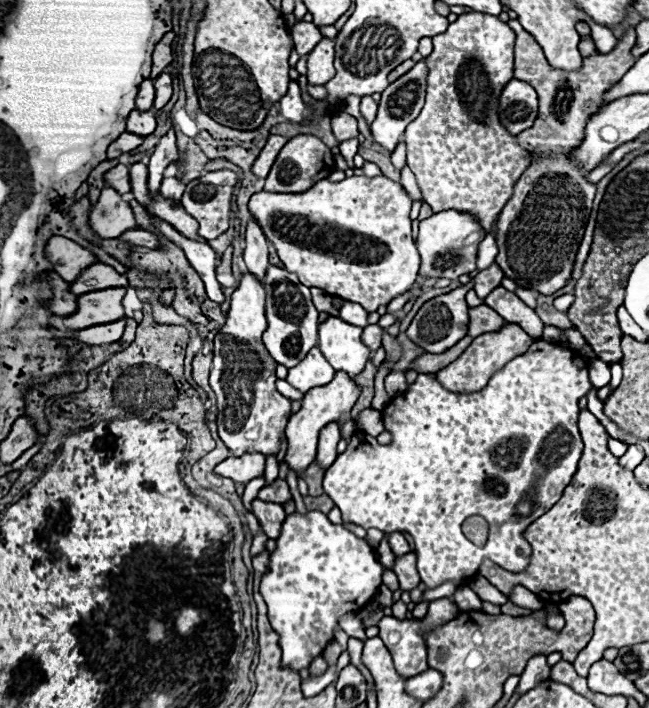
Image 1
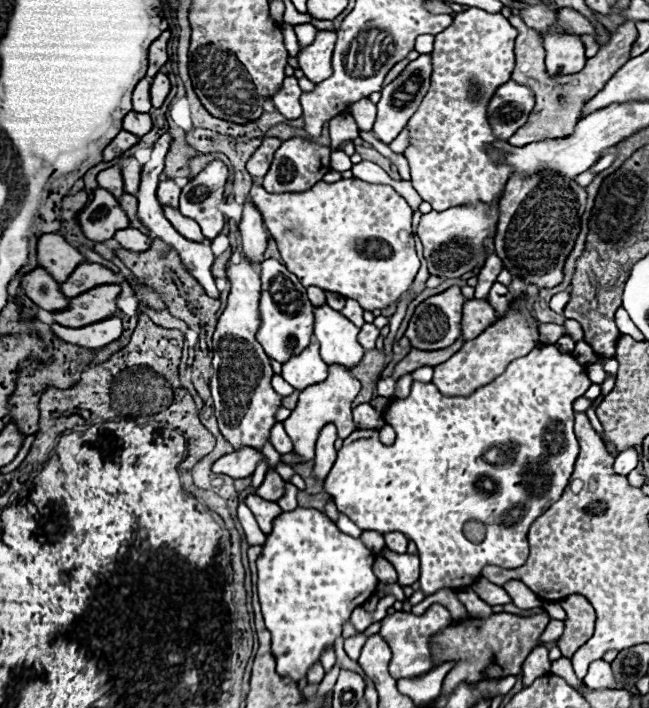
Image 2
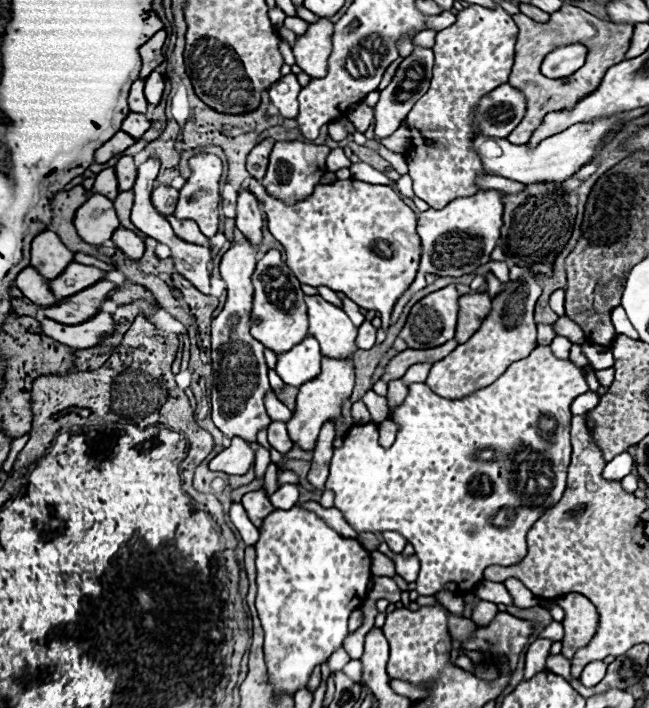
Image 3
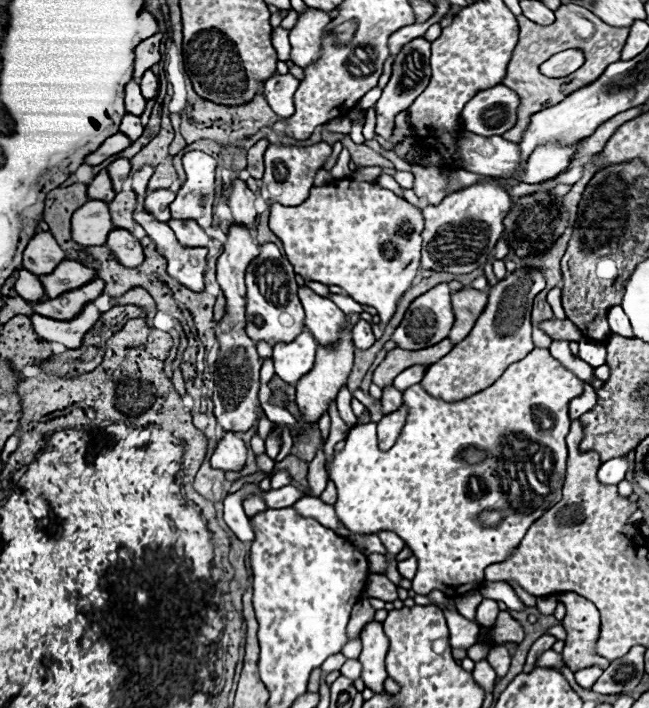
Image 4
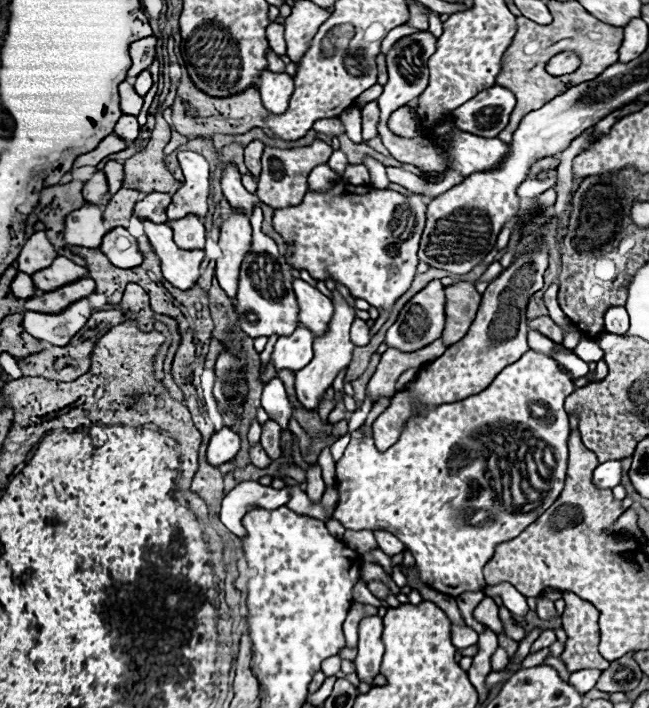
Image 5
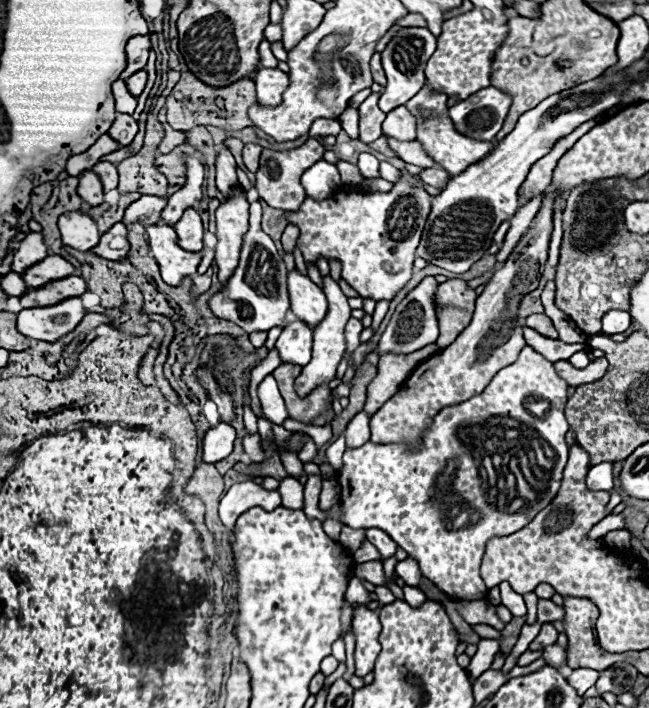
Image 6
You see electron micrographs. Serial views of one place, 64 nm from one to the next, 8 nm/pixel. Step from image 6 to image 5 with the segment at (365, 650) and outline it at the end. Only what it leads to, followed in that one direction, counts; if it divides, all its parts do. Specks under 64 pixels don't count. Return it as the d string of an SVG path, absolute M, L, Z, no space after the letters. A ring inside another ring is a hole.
M368 616L360 622L360 640L356 656L356 674L360 680L372 684L380 674L380 664L384 656L382 642L382 620L378 616Z

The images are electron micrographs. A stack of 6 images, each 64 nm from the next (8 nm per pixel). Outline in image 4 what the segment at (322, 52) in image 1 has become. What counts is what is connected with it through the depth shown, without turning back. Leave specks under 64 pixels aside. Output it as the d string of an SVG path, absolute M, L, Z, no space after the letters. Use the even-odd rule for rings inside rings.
M308 8L306 14L298 16L296 28L290 30L290 44L292 44L290 60L296 66L308 68L310 64L314 64L314 60L318 60L318 56L322 56L320 50L326 24L330 24L330 16L320 10Z

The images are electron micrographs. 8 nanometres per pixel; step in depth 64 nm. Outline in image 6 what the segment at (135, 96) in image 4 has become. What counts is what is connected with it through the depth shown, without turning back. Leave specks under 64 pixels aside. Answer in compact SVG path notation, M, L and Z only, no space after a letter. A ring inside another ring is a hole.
M124 80L114 82L112 92L114 92L114 98L116 98L116 110L118 110L118 112L134 112L134 110L136 110L138 100L128 92Z

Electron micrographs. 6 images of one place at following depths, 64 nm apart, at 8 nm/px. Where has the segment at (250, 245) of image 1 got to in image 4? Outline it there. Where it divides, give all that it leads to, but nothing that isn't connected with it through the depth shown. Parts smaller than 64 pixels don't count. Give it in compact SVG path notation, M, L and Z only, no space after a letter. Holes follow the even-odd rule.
M236 180L232 184L228 206L232 208L234 222L242 224L244 228L252 228L252 232L256 230L256 218L258 218L258 212L254 210L254 200L256 200L256 194L242 180Z

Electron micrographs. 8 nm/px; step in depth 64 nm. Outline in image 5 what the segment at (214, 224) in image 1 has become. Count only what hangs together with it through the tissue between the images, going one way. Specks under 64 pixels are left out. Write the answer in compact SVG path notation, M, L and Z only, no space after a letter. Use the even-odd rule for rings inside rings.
M180 152L178 160L186 180L182 188L172 196L166 214L170 220L178 220L188 214L194 214L204 220L208 214L210 196L210 164L198 152Z

